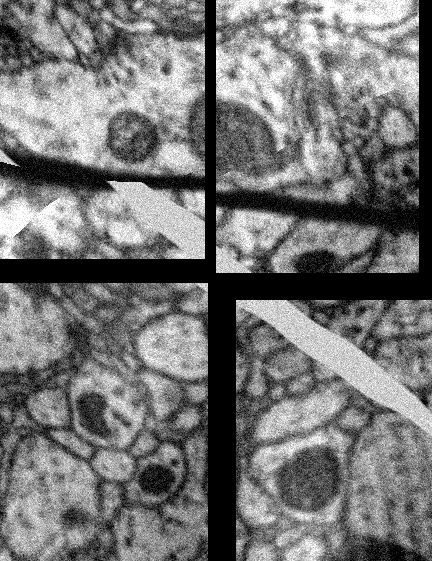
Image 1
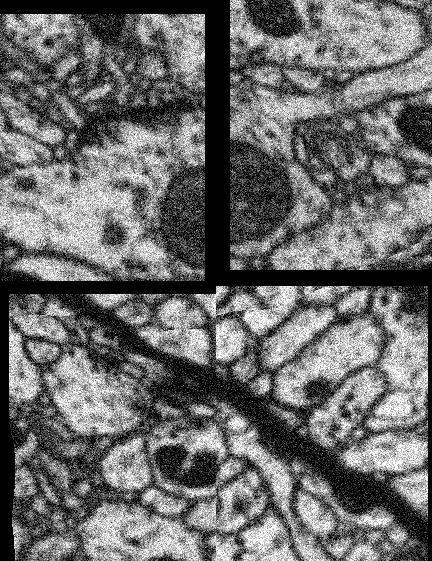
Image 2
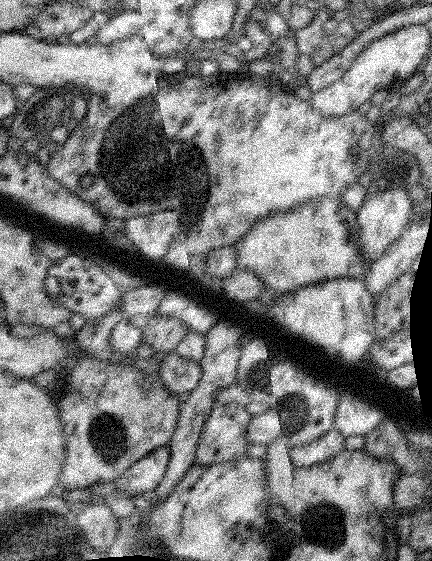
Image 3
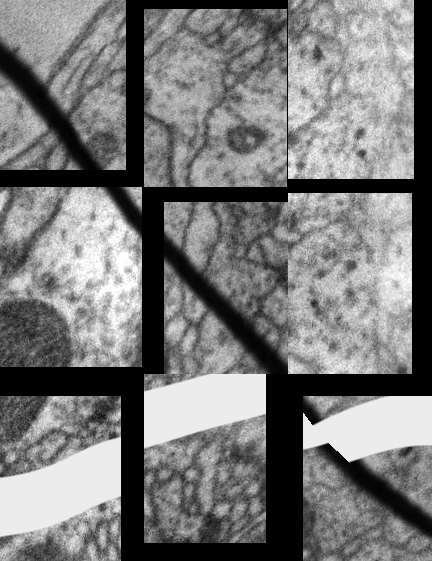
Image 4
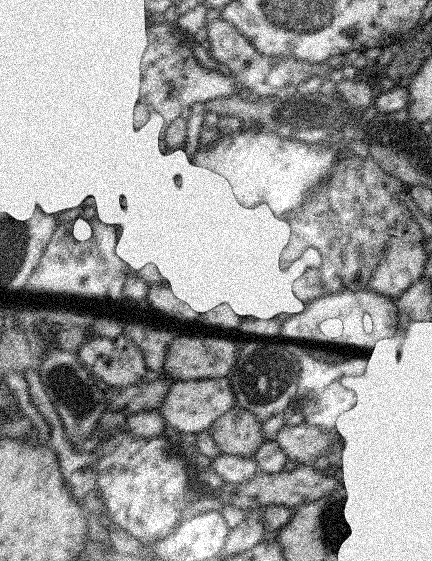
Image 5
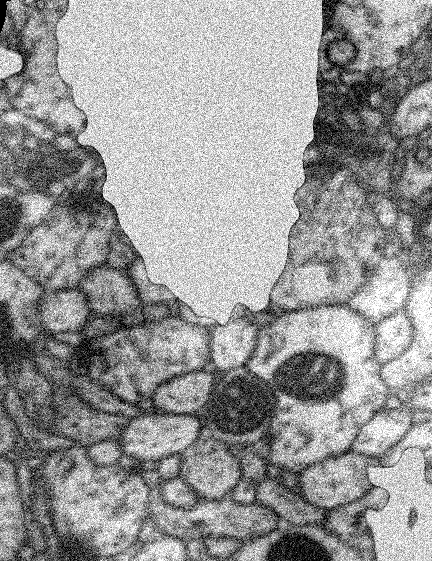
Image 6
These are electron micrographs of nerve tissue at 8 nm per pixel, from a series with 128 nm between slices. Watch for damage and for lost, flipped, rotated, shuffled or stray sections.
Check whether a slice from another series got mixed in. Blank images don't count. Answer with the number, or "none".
4

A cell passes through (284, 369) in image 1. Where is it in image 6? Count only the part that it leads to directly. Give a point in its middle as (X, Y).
(208, 468)

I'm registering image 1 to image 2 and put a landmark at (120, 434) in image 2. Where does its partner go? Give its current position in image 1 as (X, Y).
(47, 373)

